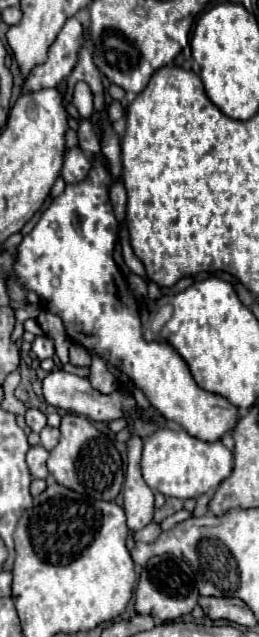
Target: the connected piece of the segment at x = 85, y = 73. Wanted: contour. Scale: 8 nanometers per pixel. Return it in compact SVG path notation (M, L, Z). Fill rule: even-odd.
M83 44L81 50L79 50L79 58L77 58L77 64L73 68L73 72L69 74L71 82L87 82L93 90L93 96L95 96L95 110L99 112L103 108L103 84L101 84L101 72L97 70L93 58L91 58L91 52L87 50L87 46Z

